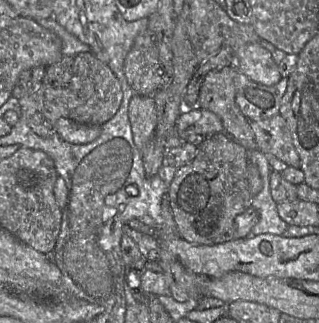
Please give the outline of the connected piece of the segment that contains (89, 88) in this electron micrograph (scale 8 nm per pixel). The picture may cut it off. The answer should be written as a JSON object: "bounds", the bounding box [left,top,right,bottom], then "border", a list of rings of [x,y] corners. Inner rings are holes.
{"bounds":[18,52,123,137],"border":[[[82,52],[74,57],[73,75],[69,84],[56,88],[42,84],[36,91],[18,100],[20,118],[40,137],[50,137],[57,133],[57,121],[61,117],[76,123],[88,125],[102,125],[112,119],[118,112],[123,99],[121,83],[113,71],[92,52]]]}

